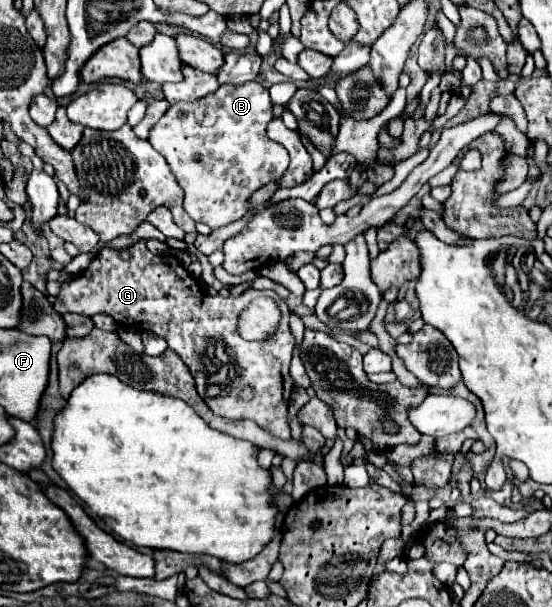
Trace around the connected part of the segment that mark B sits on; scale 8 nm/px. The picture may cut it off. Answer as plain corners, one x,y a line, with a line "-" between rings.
258,82
246,84
222,84
214,94
196,100
172,104
168,112
152,126
148,142
170,164
184,190
184,210
196,222
204,222
210,228
228,226
246,216
248,198
272,180
278,180
288,168
288,152
266,136
266,126
274,118
268,90

